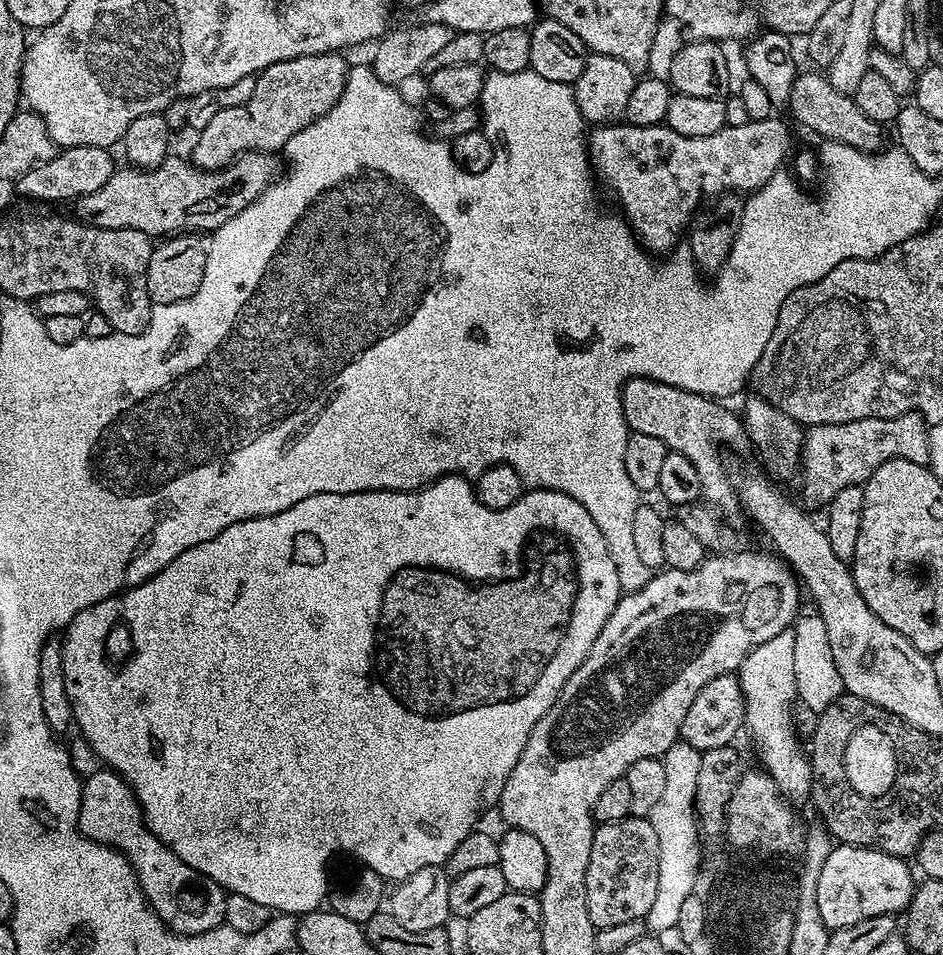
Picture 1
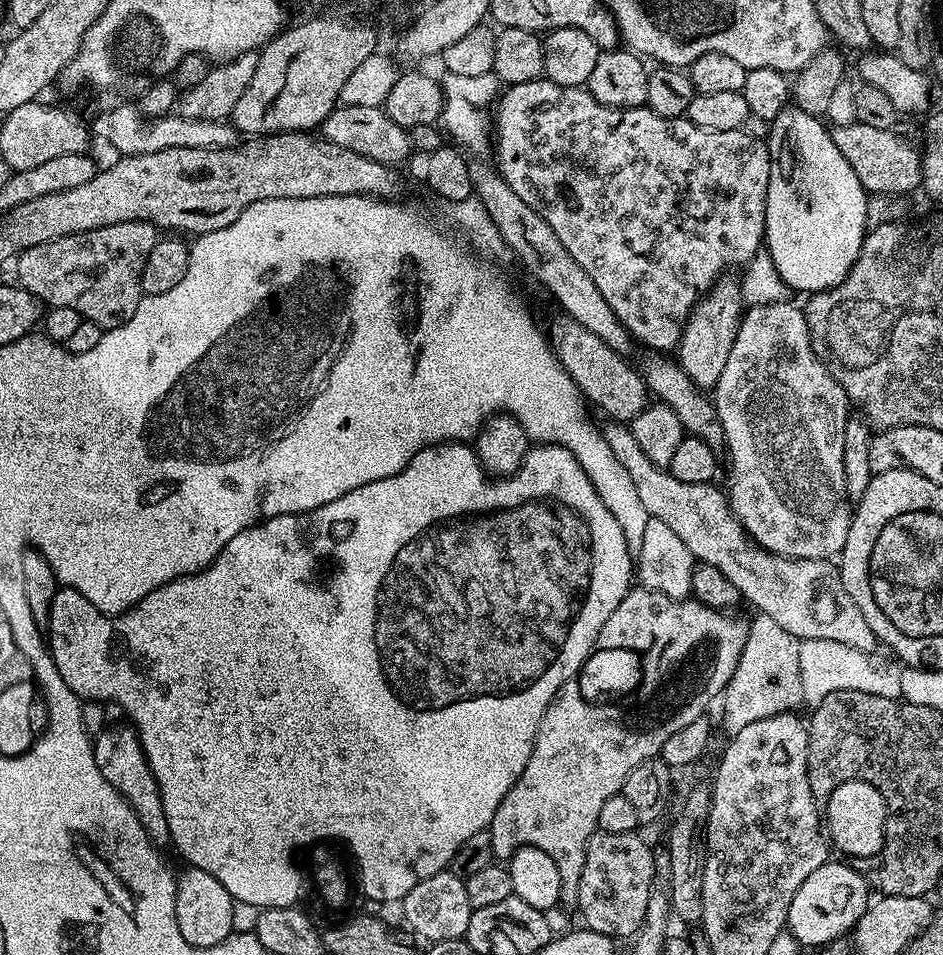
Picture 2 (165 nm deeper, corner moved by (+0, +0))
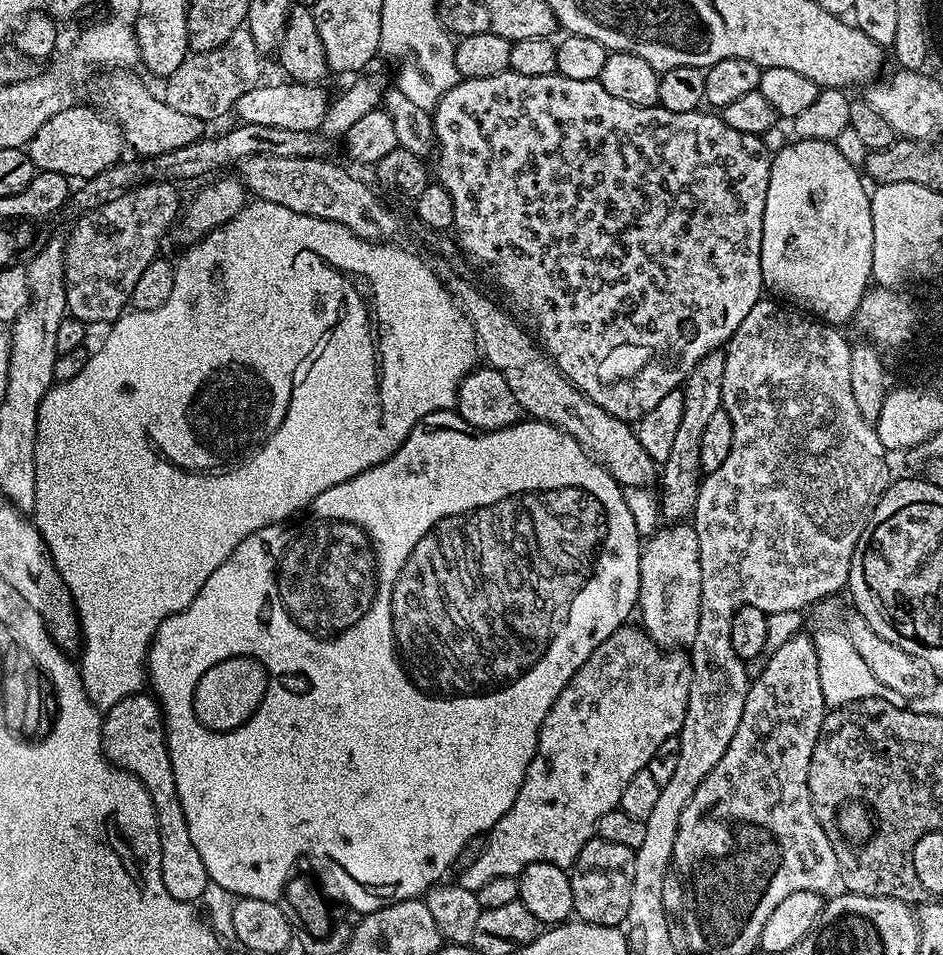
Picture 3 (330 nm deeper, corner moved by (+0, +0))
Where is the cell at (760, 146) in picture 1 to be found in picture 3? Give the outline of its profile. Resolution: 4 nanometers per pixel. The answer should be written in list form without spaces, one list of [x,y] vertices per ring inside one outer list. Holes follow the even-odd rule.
[[[509,70],[502,74],[494,74],[494,78],[461,79],[460,83],[455,84],[450,90],[446,90],[446,94],[436,103],[432,112],[432,124],[436,128],[434,141],[436,172],[434,168],[434,176],[444,193],[450,198],[454,208],[454,222],[451,231],[456,232],[454,240],[458,248],[461,248],[470,259],[484,264],[489,278],[508,295],[507,303],[517,313],[520,311],[524,315],[523,323],[534,333],[536,343],[540,345],[544,355],[555,362],[560,373],[579,392],[586,394],[586,398],[590,398],[590,402],[602,406],[602,410],[606,410],[606,414],[614,414],[614,418],[619,420],[629,422],[641,420],[650,410],[654,410],[654,406],[658,406],[659,400],[666,398],[666,394],[677,391],[690,374],[690,370],[694,370],[694,366],[698,366],[698,362],[702,362],[702,358],[706,358],[706,354],[723,349],[727,345],[734,330],[738,330],[738,326],[742,326],[746,314],[750,314],[750,310],[754,310],[754,306],[762,299],[762,293],[765,291],[762,262],[760,261],[762,258],[762,218],[766,214],[766,190],[770,182],[772,156],[766,150],[761,137],[754,134],[742,134],[742,130],[734,130],[731,126],[726,126],[726,122],[719,115],[713,114],[711,111],[708,111],[709,113],[704,111],[708,110],[674,114],[674,110],[666,110],[659,106],[654,108],[630,106],[630,102],[622,102],[622,98],[614,98],[614,94],[607,92],[599,80],[578,82],[578,78],[566,78],[559,74],[542,78],[526,78],[526,74],[518,74]]]

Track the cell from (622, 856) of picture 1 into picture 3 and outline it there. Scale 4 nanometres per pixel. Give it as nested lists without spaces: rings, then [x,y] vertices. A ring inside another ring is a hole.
[[[599,838],[586,842],[570,869],[574,894],[572,910],[583,923],[615,928],[627,921],[630,890],[634,890],[635,857],[636,853],[630,846],[621,846],[618,842]]]

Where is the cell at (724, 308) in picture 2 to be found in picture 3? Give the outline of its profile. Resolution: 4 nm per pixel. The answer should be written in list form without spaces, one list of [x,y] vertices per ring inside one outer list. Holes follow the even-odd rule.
[[[717,350],[706,354],[694,370],[684,379],[682,391],[682,423],[678,426],[670,458],[663,461],[662,471],[659,473],[658,482],[664,486],[664,493],[659,493],[660,519],[665,525],[671,526],[687,521],[692,515],[698,502],[700,493],[700,448],[702,447],[702,433],[710,422],[710,417],[722,406],[722,370],[724,369],[725,353]]]

